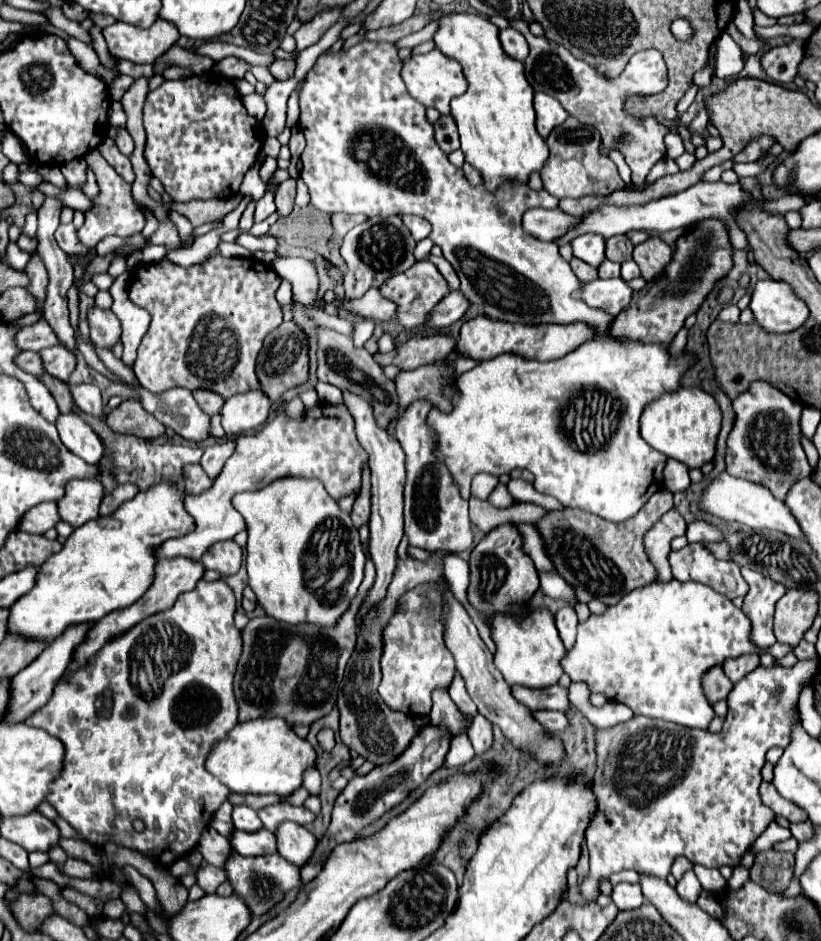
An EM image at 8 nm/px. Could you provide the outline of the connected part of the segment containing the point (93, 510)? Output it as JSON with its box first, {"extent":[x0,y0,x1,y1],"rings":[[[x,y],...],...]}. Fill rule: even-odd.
{"extent":[58,480,104,528],"rings":[[[72,480],[66,484],[66,494],[58,502],[58,512],[72,528],[80,528],[100,516],[102,498],[104,486],[98,480]]]}

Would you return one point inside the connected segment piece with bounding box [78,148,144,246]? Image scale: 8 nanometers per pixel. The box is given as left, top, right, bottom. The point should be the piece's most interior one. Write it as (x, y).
(115, 212)

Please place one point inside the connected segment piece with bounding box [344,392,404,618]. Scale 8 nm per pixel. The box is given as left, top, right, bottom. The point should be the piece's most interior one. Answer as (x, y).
(386, 458)

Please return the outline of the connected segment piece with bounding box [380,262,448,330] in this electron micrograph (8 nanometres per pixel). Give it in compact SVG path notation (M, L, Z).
M416 262L412 268L388 278L384 286L380 286L380 292L384 298L398 304L398 322L410 330L418 324L424 324L426 316L432 312L432 308L448 294L448 282L444 276L438 274L436 266L432 262Z

